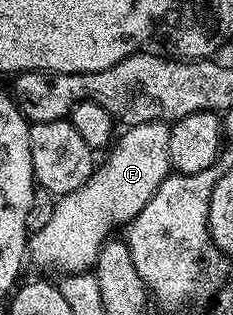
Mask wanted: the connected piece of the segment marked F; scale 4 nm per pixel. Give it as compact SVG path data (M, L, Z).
M142 123L127 127L114 140L113 146L106 152L104 163L100 162L91 172L89 181L81 189L73 189L73 193L60 195L54 200L55 208L51 211L51 219L47 219L39 227L39 232L29 239L29 259L43 271L59 271L60 276L87 273L96 266L98 254L107 239L112 238L114 227L126 228L139 216L141 209L149 205L153 193L172 174L169 157L169 135L171 128L166 123Z

